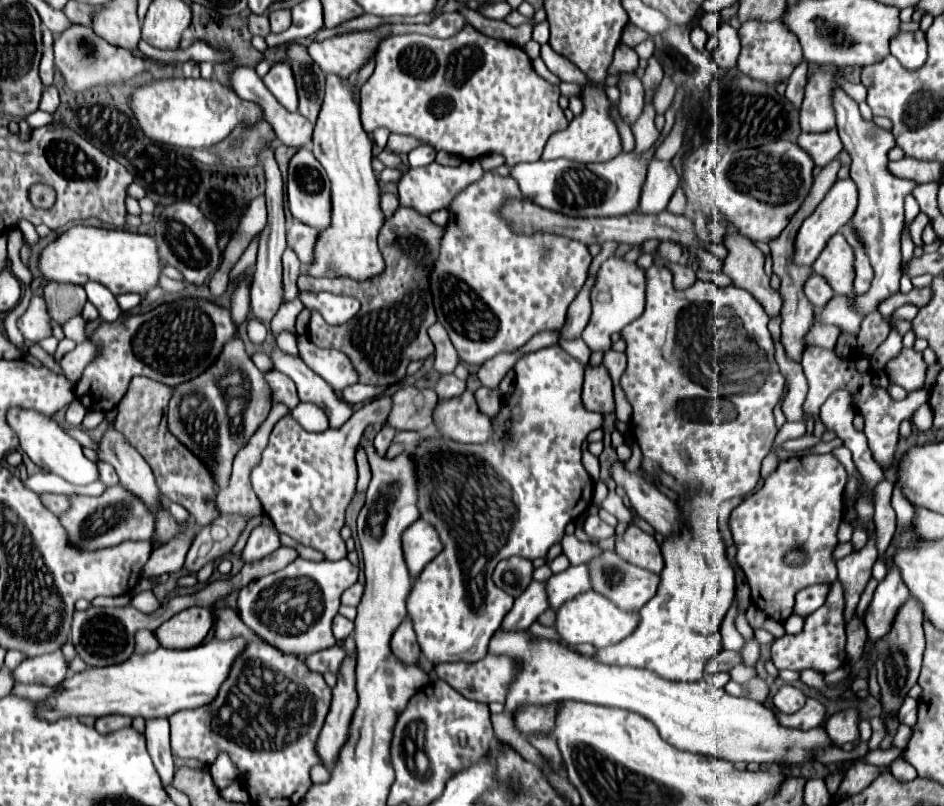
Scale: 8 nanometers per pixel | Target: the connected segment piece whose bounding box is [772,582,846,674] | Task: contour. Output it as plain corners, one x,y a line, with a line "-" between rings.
834,582
830,586
828,598
824,602
824,606
820,606
816,612
812,612
810,616
806,616
806,624
804,630
800,634
794,636
782,636
778,640
774,640
772,644
772,660
776,664
776,668
788,668
788,670
804,670
804,668
812,668
818,670
822,674
834,672
836,668
846,664
846,652
844,652
844,642
846,642
846,634
844,634
844,592
842,592
842,584

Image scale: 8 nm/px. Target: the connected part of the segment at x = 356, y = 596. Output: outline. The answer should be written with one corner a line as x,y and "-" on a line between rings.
356,582
354,586
350,586
342,594
342,604
346,604
346,606
358,606
360,600
362,600
362,594
364,594
364,586
360,582

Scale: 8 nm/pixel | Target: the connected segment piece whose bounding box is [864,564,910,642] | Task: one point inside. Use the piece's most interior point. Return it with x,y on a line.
890,595

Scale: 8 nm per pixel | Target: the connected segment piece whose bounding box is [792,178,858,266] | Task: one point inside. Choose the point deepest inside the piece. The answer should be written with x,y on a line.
838,207

